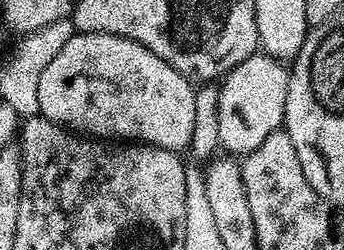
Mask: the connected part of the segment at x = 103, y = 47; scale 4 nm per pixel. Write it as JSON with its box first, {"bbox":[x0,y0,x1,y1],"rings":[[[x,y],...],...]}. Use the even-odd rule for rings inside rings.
{"bbox":[39,32,195,153],"rings":[[[102,32],[74,34],[39,78],[39,110],[51,122],[89,138],[150,144],[175,153],[188,149],[191,142],[191,130],[195,130],[195,100],[194,85],[163,62],[163,58],[151,54],[151,50],[139,42]]]}

